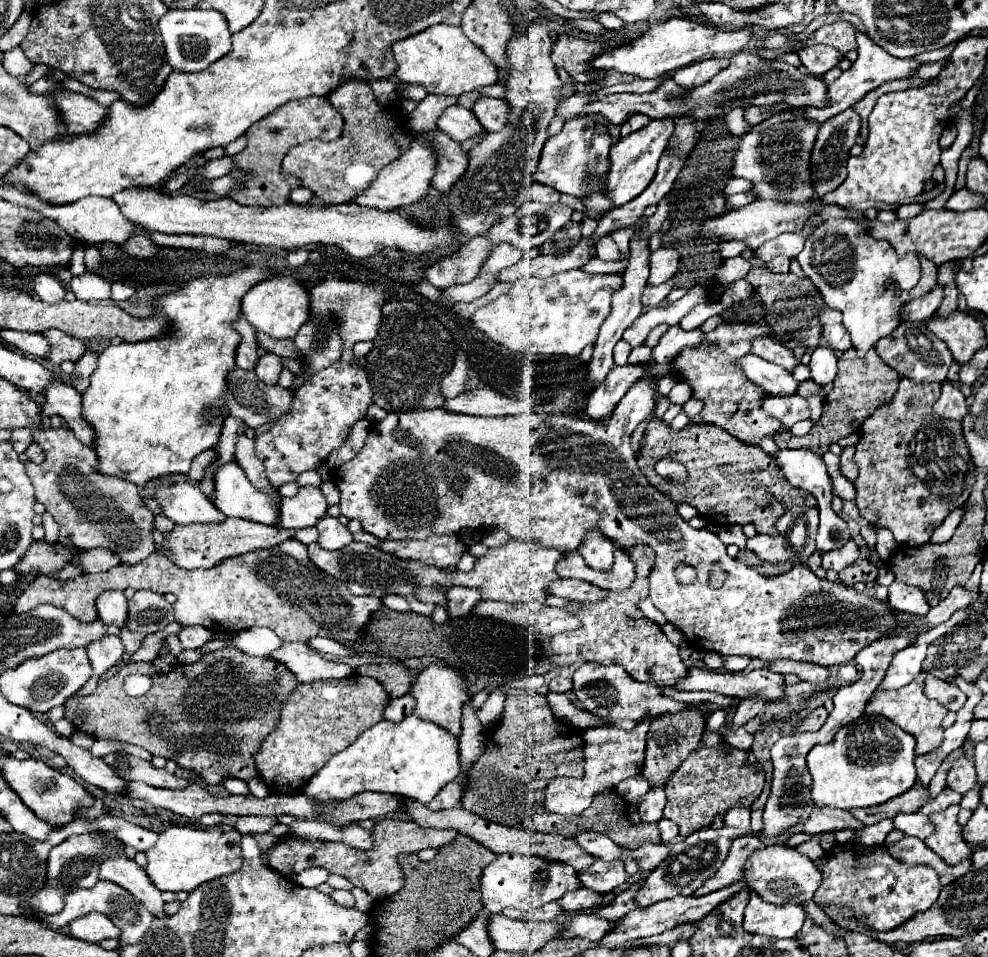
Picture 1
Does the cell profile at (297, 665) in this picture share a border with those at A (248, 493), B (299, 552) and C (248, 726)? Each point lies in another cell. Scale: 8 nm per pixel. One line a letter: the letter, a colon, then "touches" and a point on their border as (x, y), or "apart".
A: apart
B: touches (295, 641)
C: touches (286, 666)

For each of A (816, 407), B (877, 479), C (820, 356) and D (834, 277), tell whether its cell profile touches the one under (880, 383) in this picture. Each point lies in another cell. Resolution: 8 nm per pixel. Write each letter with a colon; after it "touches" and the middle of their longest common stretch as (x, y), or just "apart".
A: touches (822, 410)
B: touches (882, 403)
C: touches (836, 368)
D: touches (858, 351)

